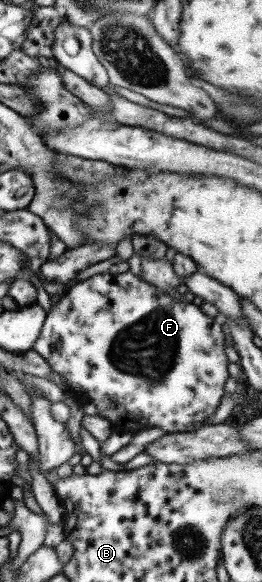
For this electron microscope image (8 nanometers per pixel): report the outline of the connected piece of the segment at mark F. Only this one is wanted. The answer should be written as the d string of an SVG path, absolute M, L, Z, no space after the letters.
M129 270L115 275L108 272L100 273L87 278L87 280L78 281L70 290L66 290L65 296L57 304L54 304L51 311L46 314L46 321L43 324L40 338L33 346L33 351L39 353L47 361L47 364L51 365L54 372L64 374L72 388L78 390L78 394L84 402L95 404L97 415L111 423L112 433L137 435L141 431L155 427L163 429L165 433L179 433L189 429L189 425L203 423L205 419L211 419L215 415L225 394L225 389L223 389L225 382L230 376L225 343L225 335L223 335L221 326L215 322L215 318L202 312L199 302L175 302L167 293L163 293L149 282L139 279Z

